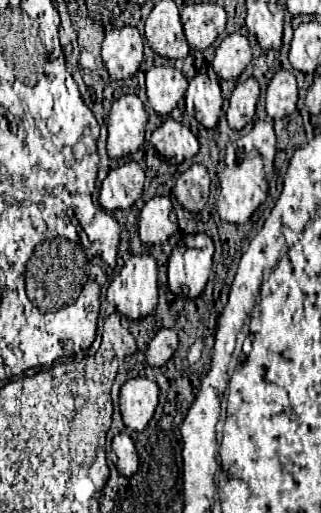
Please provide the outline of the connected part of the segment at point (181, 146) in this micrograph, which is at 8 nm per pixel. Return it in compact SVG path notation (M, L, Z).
M167 119L161 127L157 127L151 135L153 147L161 153L165 159L175 159L177 163L183 163L185 159L191 159L199 151L197 137L181 123Z

